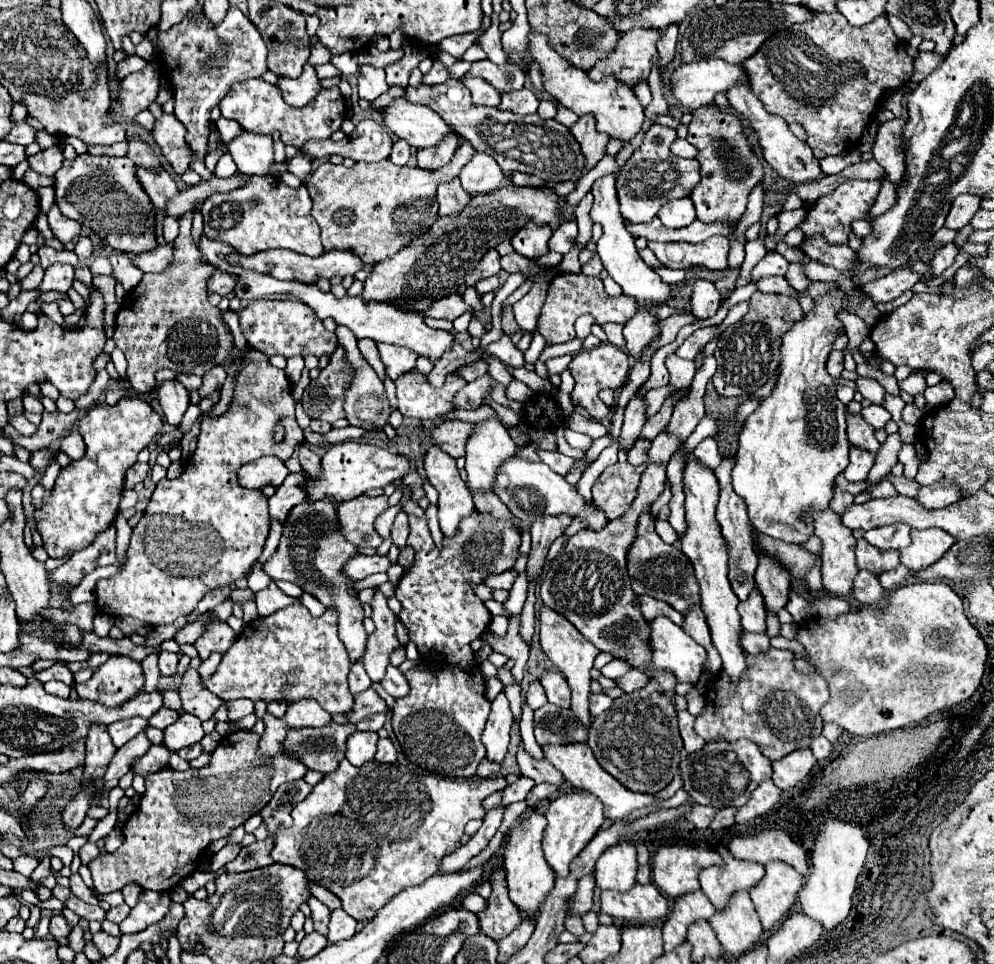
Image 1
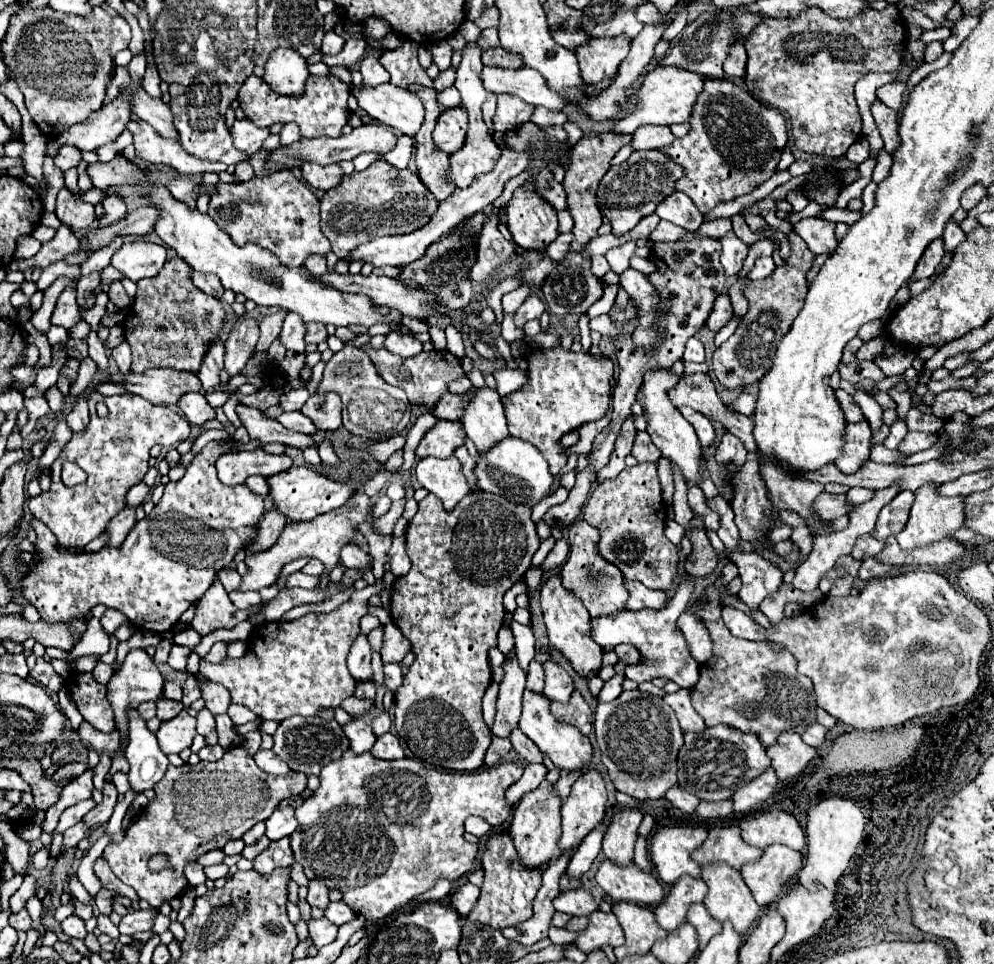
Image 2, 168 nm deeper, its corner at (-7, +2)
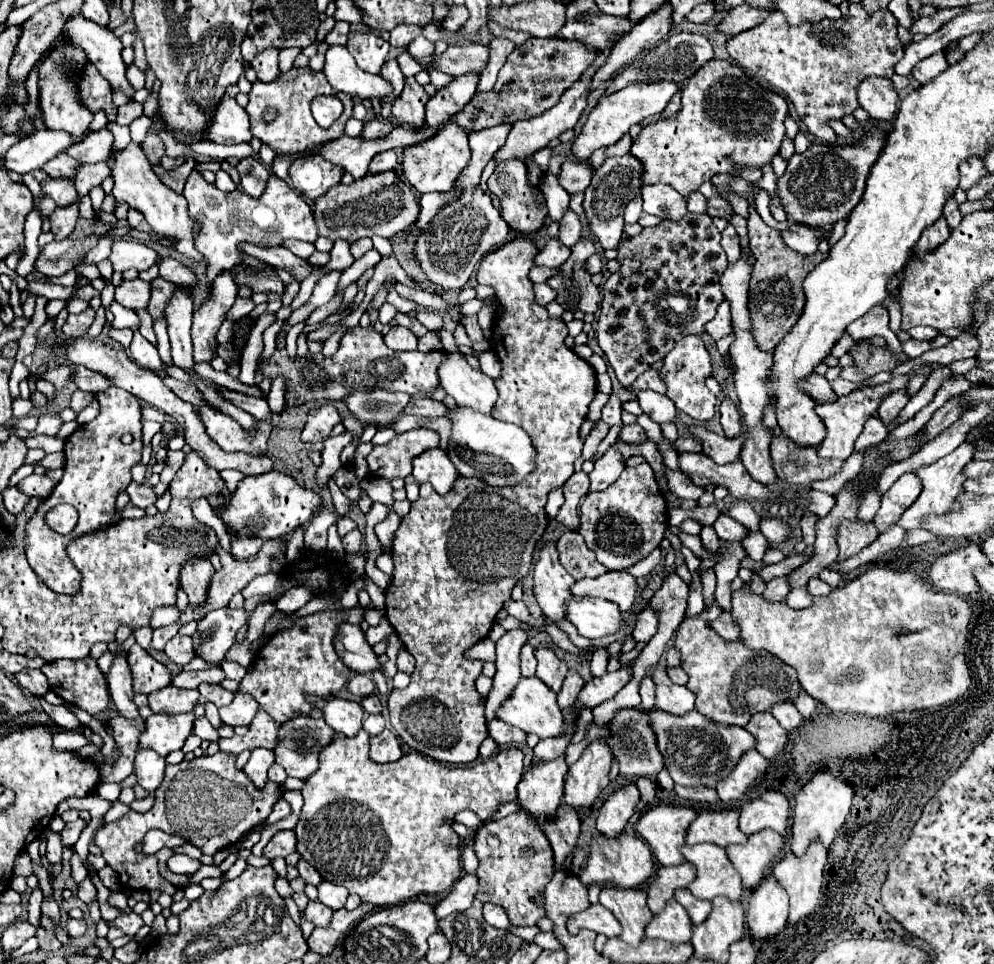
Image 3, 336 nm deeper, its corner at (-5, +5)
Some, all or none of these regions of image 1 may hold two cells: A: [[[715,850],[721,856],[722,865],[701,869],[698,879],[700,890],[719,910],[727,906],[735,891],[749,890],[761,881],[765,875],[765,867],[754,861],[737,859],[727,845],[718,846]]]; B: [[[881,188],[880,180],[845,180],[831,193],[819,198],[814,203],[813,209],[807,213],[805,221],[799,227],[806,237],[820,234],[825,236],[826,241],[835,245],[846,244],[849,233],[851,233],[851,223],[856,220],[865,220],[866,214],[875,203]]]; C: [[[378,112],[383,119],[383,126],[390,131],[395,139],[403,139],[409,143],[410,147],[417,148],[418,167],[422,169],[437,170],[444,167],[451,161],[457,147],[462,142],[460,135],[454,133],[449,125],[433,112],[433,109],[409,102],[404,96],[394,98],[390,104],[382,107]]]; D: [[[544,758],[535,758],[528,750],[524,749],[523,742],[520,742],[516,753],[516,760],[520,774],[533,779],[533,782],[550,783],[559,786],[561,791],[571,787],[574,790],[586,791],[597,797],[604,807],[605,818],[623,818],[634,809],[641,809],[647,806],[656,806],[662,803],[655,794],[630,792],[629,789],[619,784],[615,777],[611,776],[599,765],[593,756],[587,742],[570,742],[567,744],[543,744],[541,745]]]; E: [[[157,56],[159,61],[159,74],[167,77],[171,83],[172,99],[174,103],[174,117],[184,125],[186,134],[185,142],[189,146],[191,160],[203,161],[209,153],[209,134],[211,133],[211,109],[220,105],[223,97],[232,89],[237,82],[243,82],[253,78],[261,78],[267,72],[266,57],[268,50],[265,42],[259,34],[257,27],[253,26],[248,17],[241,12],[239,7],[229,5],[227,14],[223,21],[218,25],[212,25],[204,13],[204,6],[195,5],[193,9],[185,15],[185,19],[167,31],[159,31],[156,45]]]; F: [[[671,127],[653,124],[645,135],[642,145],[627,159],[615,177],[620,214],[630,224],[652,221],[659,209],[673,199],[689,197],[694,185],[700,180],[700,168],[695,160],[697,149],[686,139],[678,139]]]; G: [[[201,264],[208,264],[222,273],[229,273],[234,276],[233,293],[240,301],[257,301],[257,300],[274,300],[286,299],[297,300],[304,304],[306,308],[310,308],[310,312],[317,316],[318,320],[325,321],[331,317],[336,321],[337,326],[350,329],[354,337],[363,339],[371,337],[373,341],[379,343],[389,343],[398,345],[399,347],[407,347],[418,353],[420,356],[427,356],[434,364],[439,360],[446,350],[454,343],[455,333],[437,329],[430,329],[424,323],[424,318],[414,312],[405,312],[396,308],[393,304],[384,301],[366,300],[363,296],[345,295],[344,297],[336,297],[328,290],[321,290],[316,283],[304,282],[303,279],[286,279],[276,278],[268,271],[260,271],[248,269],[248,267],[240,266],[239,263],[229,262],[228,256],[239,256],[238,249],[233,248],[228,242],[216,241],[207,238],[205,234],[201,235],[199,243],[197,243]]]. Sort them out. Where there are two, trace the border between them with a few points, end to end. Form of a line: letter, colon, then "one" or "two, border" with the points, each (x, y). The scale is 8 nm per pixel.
A: one
B: one
C: two, border (453, 133), (445, 135), (435, 144), (417, 149)
D: two, border (544, 757), (558, 772), (569, 786)
E: one
F: two, border (677, 139), (670, 145), (669, 149), (678, 157), (693, 158)
G: one

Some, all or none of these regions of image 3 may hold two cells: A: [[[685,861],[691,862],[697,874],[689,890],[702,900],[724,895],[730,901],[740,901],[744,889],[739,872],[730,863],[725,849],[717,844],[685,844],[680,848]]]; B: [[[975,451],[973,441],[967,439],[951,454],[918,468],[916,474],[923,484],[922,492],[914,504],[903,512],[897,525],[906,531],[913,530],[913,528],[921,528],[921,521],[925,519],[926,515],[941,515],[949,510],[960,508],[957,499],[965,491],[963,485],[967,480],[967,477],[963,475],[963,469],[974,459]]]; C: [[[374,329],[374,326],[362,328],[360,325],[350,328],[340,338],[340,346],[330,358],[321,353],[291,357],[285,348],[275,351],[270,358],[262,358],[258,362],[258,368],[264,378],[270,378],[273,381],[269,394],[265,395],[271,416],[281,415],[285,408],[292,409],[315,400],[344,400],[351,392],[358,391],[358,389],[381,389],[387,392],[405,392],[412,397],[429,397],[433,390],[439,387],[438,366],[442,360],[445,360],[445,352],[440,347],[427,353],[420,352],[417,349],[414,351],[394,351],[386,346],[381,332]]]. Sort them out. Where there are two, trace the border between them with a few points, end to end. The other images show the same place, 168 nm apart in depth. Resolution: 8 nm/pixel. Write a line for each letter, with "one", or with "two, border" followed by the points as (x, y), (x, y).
A: one
B: one
C: two, border (272, 380), (278, 375), (282, 375), (286, 379), (283, 384), (284, 405), (286, 407)

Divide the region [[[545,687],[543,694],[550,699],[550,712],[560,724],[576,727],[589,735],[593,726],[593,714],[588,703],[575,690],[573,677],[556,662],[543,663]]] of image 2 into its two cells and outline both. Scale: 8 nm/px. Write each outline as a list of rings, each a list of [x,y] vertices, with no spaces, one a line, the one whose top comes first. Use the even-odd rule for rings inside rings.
[[[546,661],[543,663],[545,687],[543,694],[551,701],[565,703],[570,700],[574,692],[573,677],[556,662]]]
[[[574,690],[565,703],[551,701],[549,708],[560,724],[576,727],[582,734],[589,735],[593,726],[593,714],[579,691]]]

